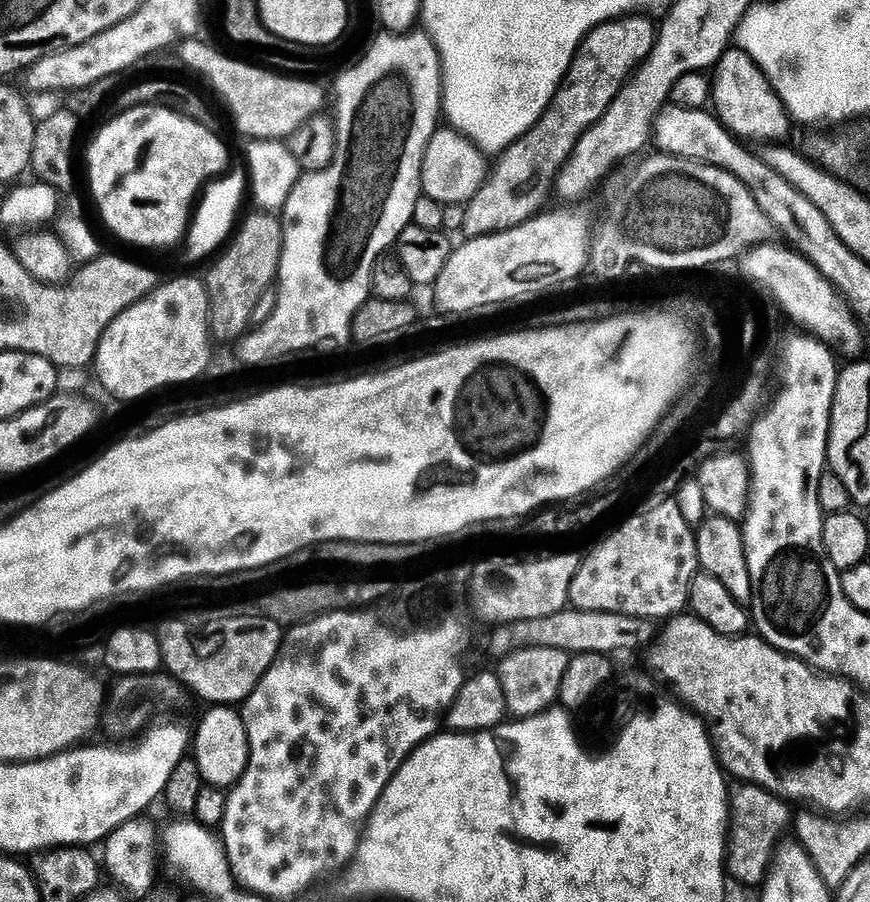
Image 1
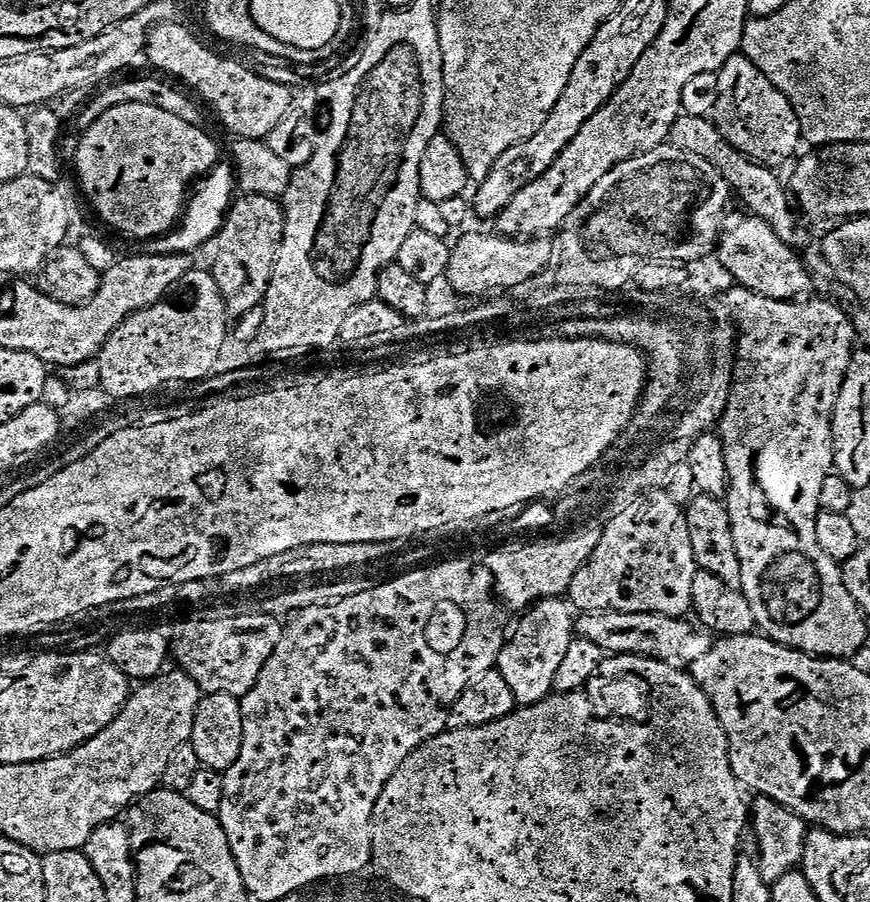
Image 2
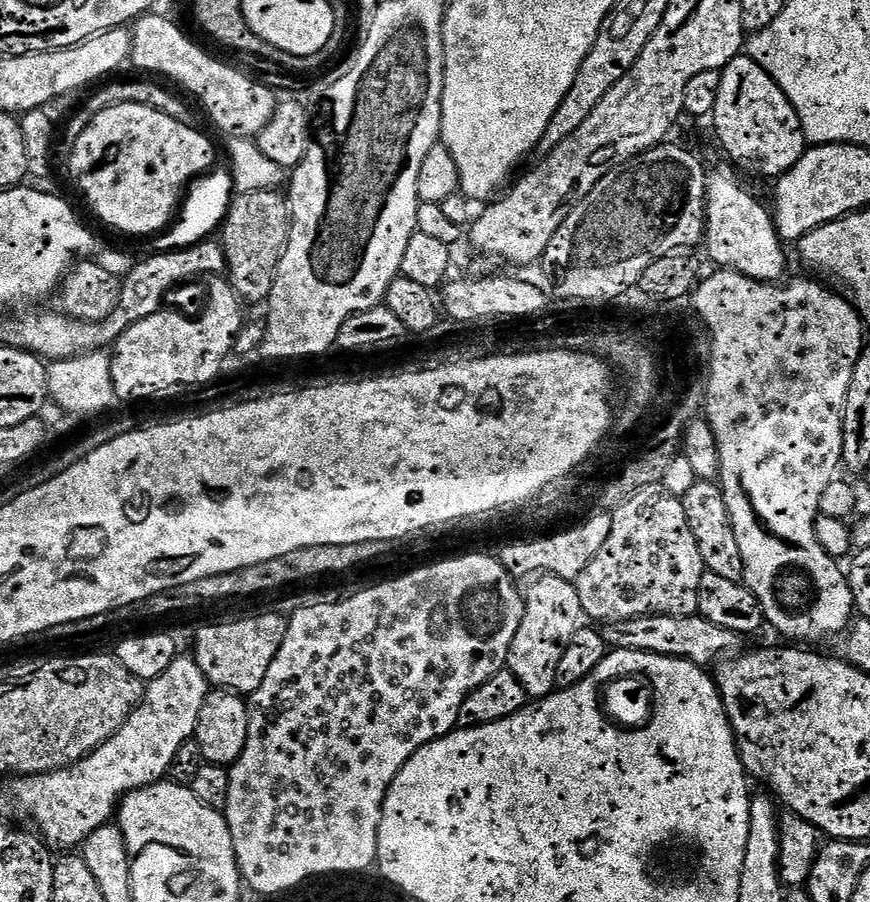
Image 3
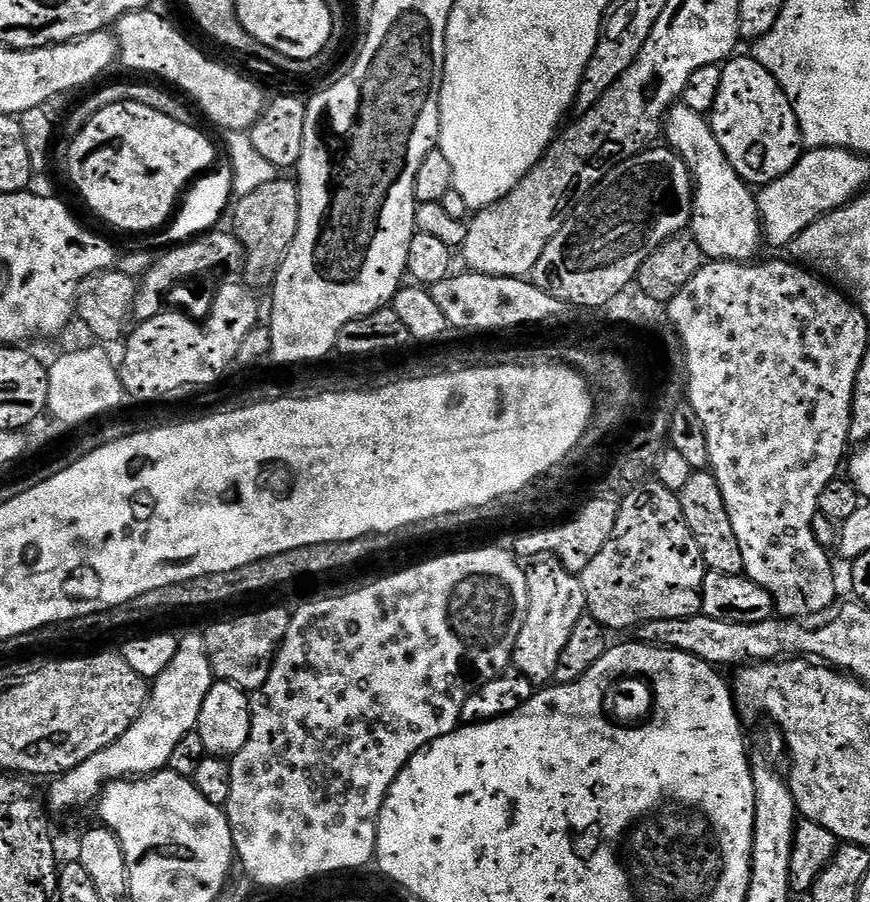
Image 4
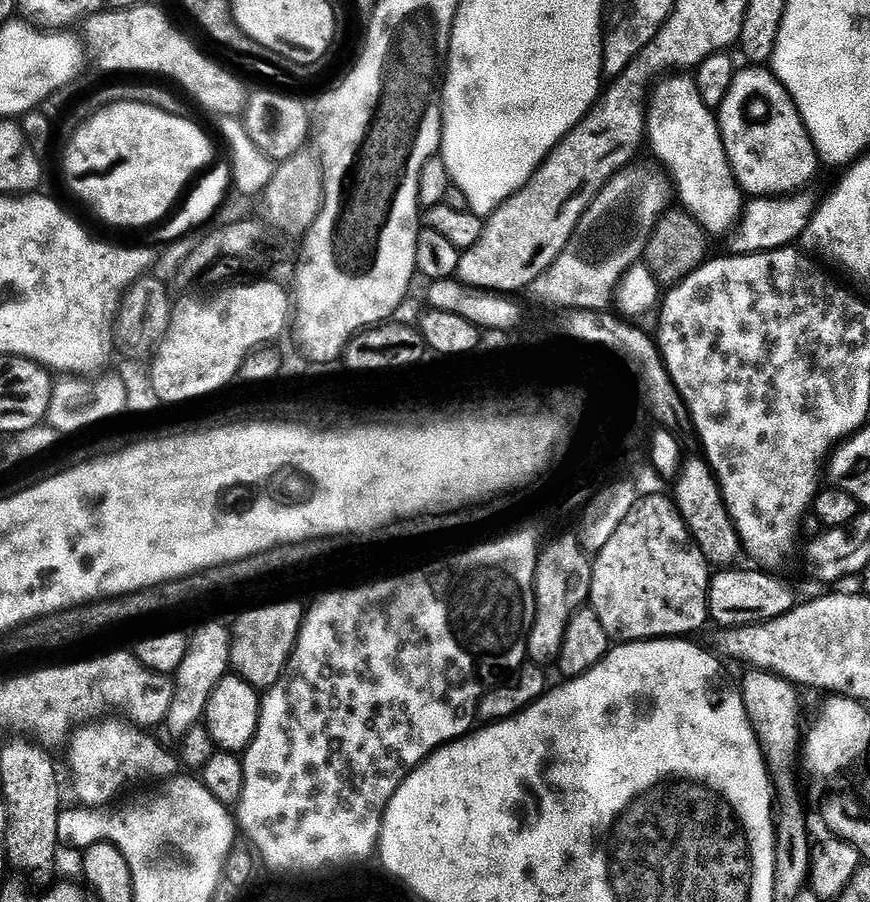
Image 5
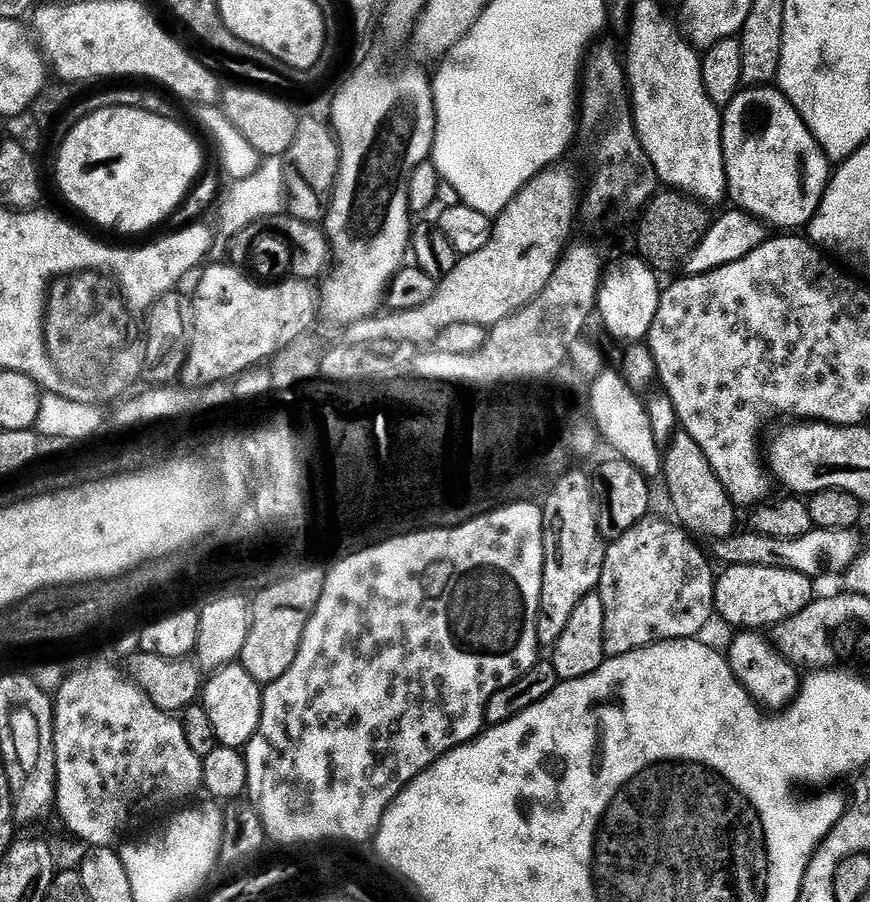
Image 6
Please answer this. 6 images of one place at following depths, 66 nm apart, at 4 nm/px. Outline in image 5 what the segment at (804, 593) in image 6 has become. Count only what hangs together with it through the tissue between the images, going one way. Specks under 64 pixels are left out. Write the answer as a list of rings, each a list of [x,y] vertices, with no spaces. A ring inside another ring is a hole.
[[[732,566],[711,577],[708,581],[708,614],[711,623],[721,624],[724,630],[741,628],[751,624],[761,624],[767,620],[778,618],[796,607],[798,597],[792,588],[779,575],[769,574],[761,570],[749,570]]]

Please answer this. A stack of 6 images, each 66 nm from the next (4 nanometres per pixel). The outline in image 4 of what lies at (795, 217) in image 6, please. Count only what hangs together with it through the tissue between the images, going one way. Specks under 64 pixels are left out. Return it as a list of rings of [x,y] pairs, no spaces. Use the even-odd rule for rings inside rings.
[[[729,59],[723,65],[722,86],[710,113],[710,123],[713,134],[718,138],[718,146],[722,146],[730,166],[734,166],[747,185],[763,186],[782,178],[798,163],[805,147],[804,138],[800,134],[800,123],[792,109],[792,101],[779,82],[760,65],[759,59],[736,59]]]

